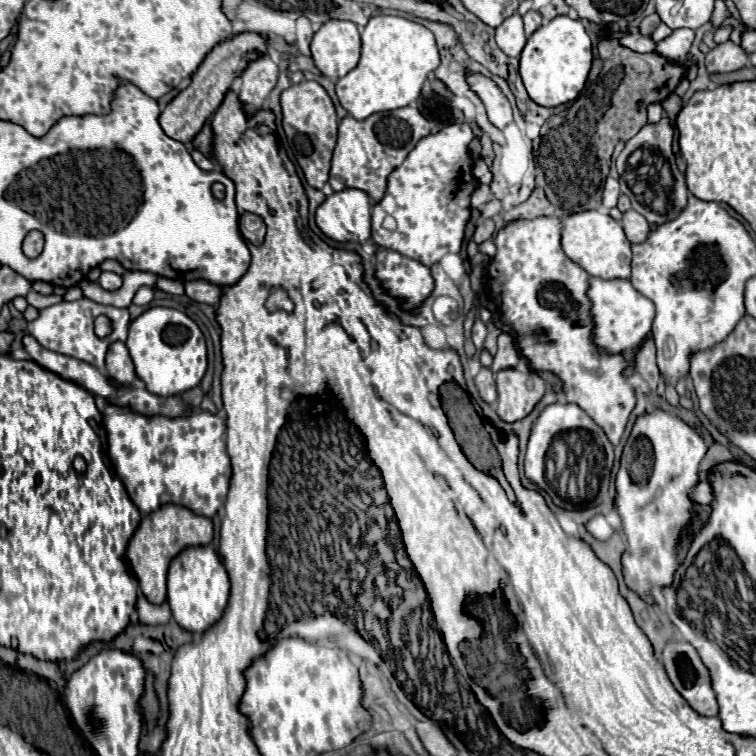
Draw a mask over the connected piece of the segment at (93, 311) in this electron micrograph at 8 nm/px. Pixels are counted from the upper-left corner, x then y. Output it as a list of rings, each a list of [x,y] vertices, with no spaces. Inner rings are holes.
[[[80,298],[74,302],[60,302],[60,304],[54,304],[50,308],[40,310],[40,316],[28,324],[28,334],[32,334],[44,348],[48,348],[52,352],[88,362],[88,364],[92,364],[104,372],[104,358],[106,358],[110,344],[118,342],[118,340],[124,342],[126,334],[128,334],[128,326],[130,326],[130,314],[126,308],[104,306],[104,304],[92,302],[88,298]],[[100,314],[106,314],[114,322],[114,330],[108,338],[98,338],[94,334],[94,318]]]

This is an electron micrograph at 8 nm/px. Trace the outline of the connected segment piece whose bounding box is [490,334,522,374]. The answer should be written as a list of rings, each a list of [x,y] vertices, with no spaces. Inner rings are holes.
[[[500,334],[498,338],[498,354],[494,356],[494,364],[490,366],[490,370],[496,374],[500,370],[508,370],[508,368],[518,368],[520,364],[520,352],[512,340],[510,334]]]

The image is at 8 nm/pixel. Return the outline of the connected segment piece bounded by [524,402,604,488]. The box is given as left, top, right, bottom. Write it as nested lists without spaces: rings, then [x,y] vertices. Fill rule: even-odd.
[[[556,402],[544,408],[544,412],[538,416],[532,428],[526,458],[524,458],[524,474],[530,482],[534,482],[538,488],[548,486],[548,478],[544,478],[544,464],[546,464],[546,452],[552,444],[552,439],[556,434],[564,434],[578,428],[592,432],[596,438],[604,436],[602,428],[596,426],[594,420],[578,404]]]

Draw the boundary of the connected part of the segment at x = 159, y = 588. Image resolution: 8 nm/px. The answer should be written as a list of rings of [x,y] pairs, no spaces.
[[[164,504],[156,512],[146,514],[130,538],[126,558],[132,566],[132,572],[136,574],[142,592],[152,604],[162,604],[166,600],[166,572],[170,566],[170,560],[184,550],[186,546],[198,546],[198,544],[210,544],[214,538],[212,520],[200,514],[194,514],[192,510],[176,504]]]

